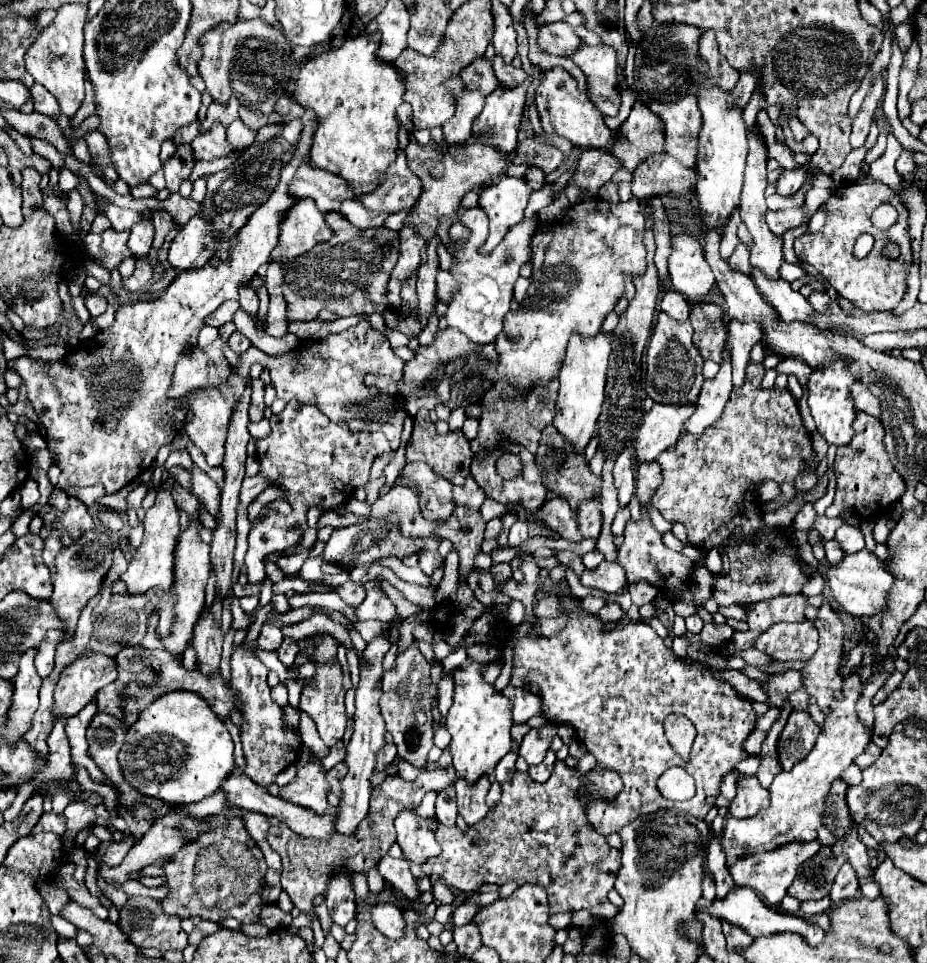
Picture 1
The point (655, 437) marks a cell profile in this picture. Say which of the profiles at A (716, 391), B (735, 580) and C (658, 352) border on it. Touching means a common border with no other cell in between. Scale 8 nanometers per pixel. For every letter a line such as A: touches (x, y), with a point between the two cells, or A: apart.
A: touches (685, 420)
B: touches (669, 448)
C: touches (672, 404)

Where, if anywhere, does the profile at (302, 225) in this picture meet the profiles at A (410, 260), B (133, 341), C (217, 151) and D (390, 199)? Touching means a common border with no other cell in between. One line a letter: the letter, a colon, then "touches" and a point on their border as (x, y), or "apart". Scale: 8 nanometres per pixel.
A: apart
B: touches (278, 229)
C: apart
D: apart

